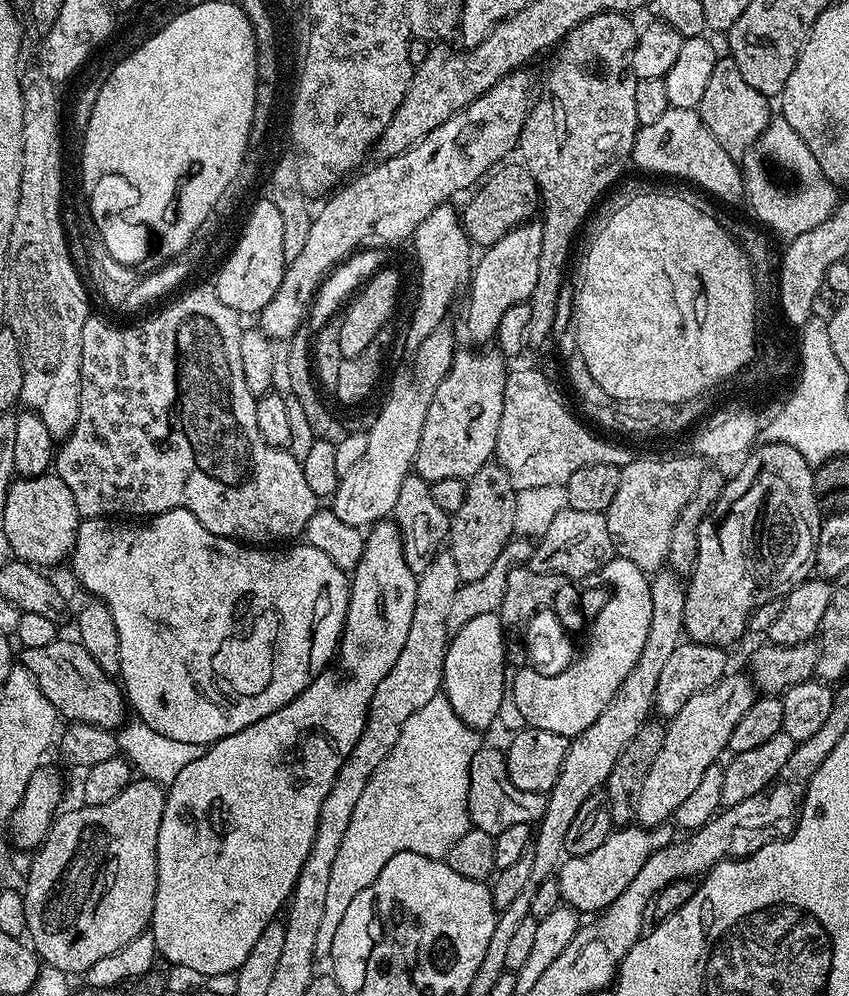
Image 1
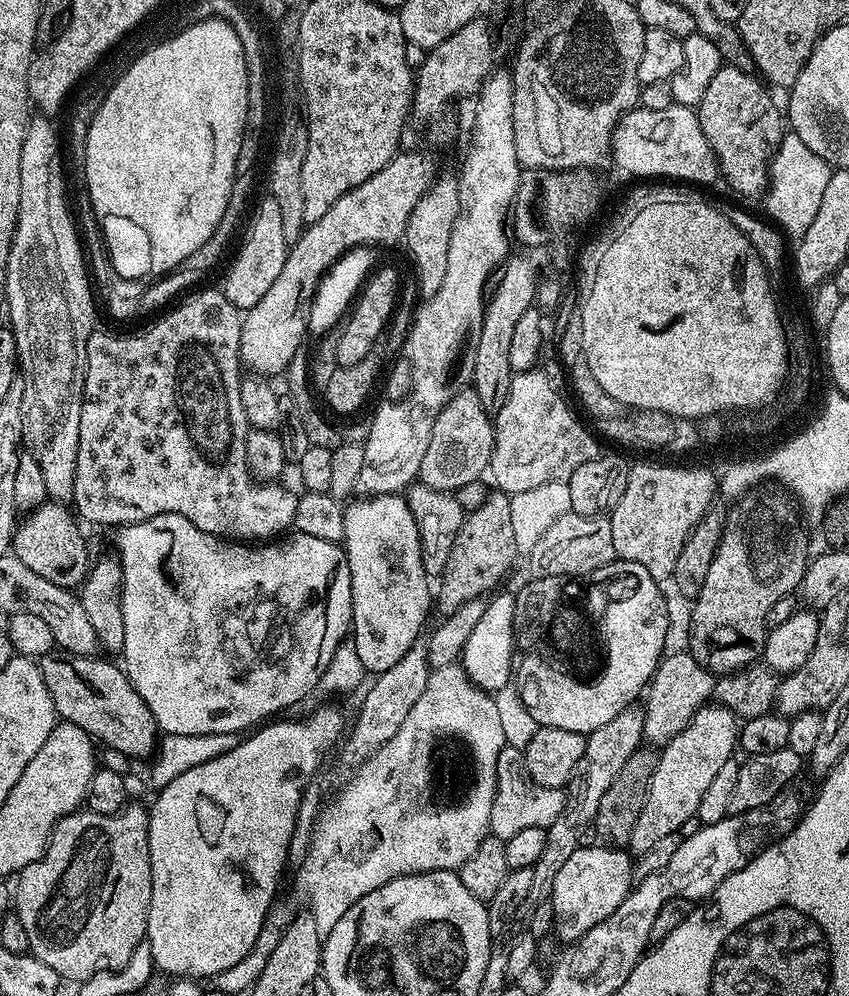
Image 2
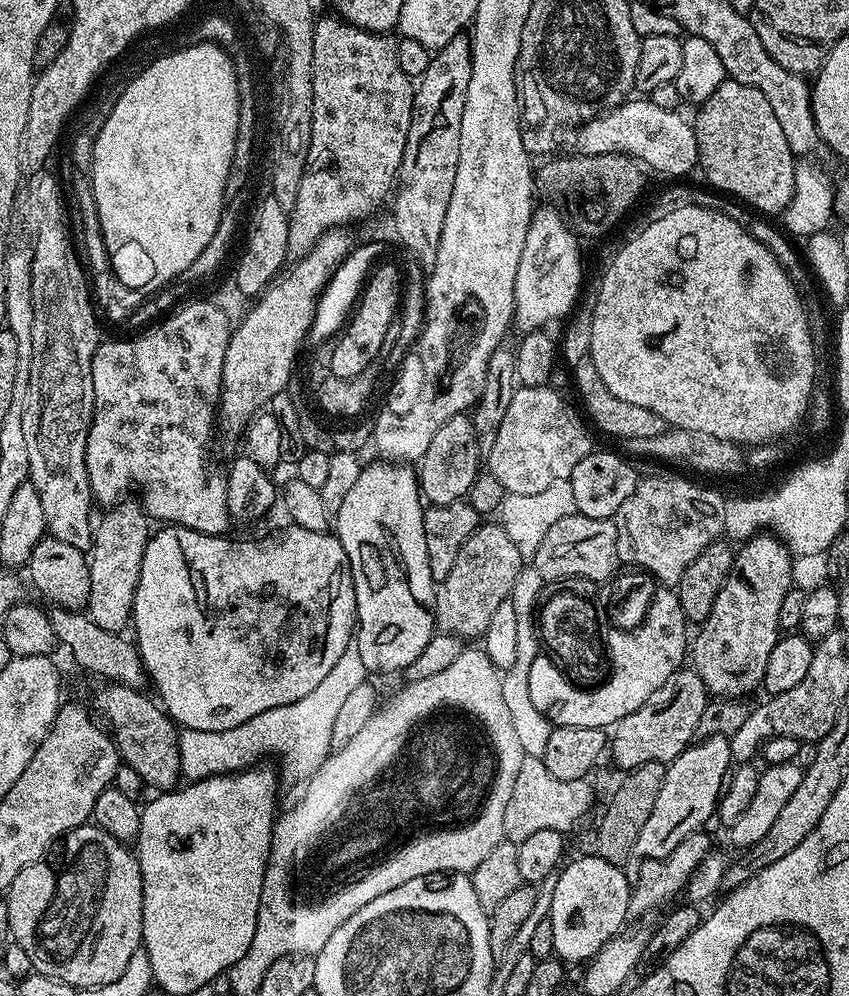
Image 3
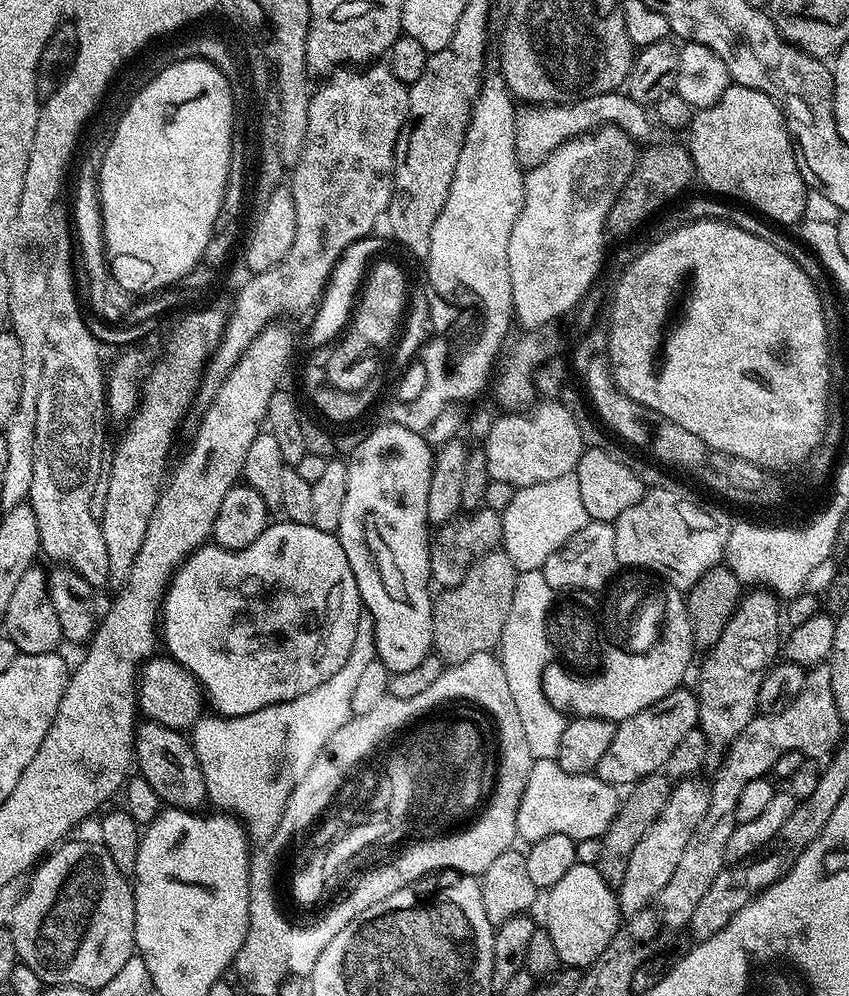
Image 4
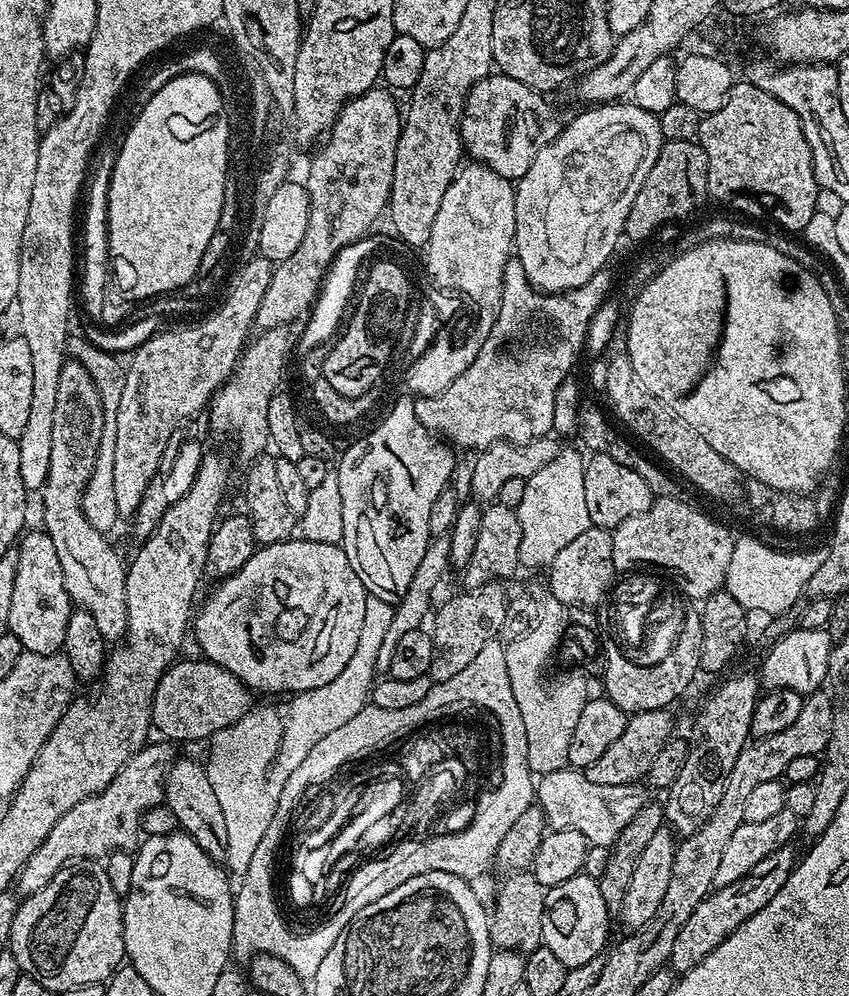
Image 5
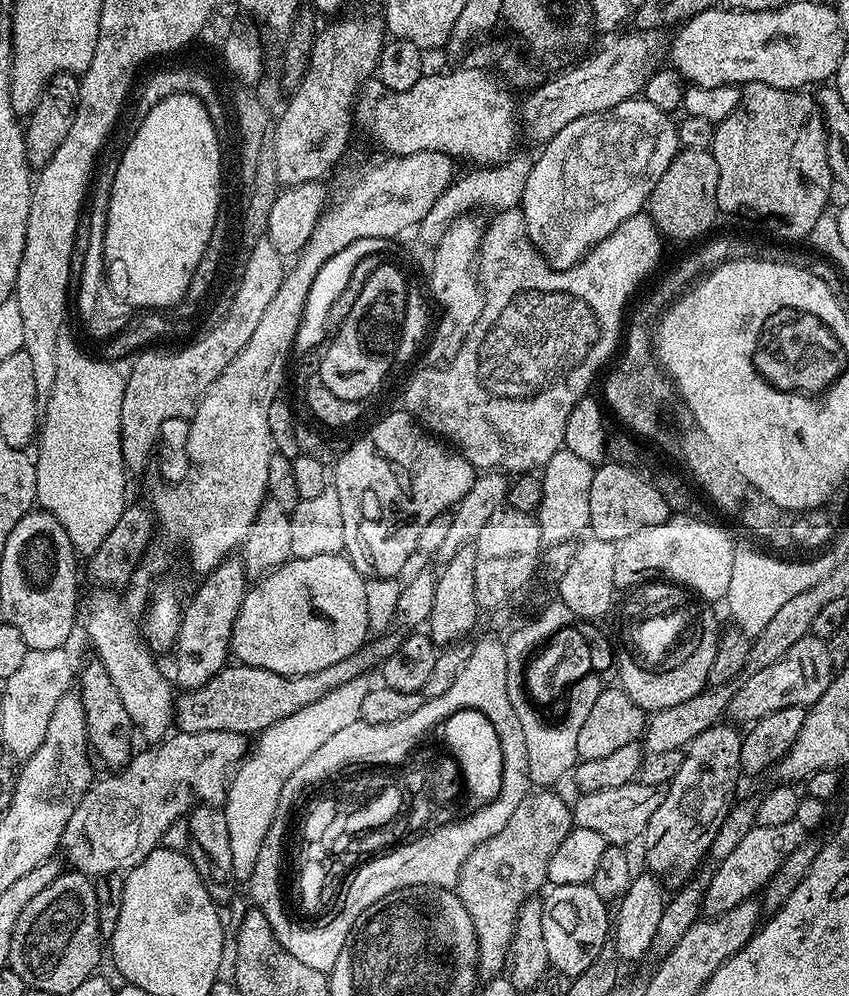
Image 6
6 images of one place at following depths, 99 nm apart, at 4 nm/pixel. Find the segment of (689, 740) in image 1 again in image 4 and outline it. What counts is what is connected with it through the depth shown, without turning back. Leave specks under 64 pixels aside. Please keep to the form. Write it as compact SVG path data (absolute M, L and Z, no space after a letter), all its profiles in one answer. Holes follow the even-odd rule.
M700 778L681 779L673 787L666 806L662 806L662 814L658 814L657 820L649 826L634 848L626 876L618 887L621 917L631 918L646 910L646 906L658 894L662 894L666 882L670 882L670 874L674 874L682 858L682 850L686 850L686 842L690 842L690 834L694 834L698 822L702 822L708 809L709 785L696 779Z

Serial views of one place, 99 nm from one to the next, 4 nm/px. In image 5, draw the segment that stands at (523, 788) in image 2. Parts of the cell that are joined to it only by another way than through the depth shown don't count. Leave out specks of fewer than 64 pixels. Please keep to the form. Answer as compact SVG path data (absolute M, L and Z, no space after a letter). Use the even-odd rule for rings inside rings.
M571 766L540 776L534 788L535 799L544 811L544 819L549 829L578 830L578 834L588 839L589 845L609 849L622 830L629 826L630 820L649 803L648 795L649 789L643 783L602 786L598 782L590 782L590 778L586 778L583 771Z

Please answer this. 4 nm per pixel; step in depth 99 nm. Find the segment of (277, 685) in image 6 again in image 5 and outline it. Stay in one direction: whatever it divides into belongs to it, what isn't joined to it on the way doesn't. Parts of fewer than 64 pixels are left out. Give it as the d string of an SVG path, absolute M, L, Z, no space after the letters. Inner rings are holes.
M177 659L162 674L152 699L152 727L168 742L176 740L207 741L218 730L238 722L254 707L253 689L247 688L230 670L212 660Z

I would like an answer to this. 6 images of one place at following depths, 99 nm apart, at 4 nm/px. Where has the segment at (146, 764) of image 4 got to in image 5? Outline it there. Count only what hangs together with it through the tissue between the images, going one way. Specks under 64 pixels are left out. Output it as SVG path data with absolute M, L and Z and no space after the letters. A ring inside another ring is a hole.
M181 759L173 763L167 776L164 777L164 799L167 811L177 818L179 827L211 860L223 861L226 854L226 817L222 814L222 805L214 794L214 786L210 786L207 767L194 760Z

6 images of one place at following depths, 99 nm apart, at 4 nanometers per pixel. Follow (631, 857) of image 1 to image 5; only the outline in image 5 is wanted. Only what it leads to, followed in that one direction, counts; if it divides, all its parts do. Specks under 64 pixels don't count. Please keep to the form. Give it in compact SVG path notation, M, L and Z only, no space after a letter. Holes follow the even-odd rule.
M581 874L547 889L544 897L542 944L543 947L550 949L568 969L590 962L609 947L608 923L610 917L606 910L606 902L602 902L599 879Z

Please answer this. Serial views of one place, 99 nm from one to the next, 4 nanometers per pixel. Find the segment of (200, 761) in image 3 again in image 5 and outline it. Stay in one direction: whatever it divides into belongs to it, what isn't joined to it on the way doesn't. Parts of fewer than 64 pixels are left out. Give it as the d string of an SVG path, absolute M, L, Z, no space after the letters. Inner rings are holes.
M368 595L358 646L354 646L354 654L338 673L338 678L326 682L326 686L295 693L289 704L253 707L252 711L238 718L238 722L210 737L206 767L210 786L214 786L214 794L226 817L226 854L222 864L229 877L239 878L246 874L250 858L254 858L254 850L258 850L274 818L274 810L278 810L278 798L282 798L290 774L302 766L306 754L310 754L326 734L338 730L338 726L346 726L346 722L369 703L378 676L375 668L378 650L389 629L393 609L393 605L382 598Z

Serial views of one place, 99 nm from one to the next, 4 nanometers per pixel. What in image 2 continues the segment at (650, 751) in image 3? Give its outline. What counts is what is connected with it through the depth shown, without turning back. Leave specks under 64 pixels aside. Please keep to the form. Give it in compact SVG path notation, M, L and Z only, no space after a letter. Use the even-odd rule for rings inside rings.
M669 651L661 659L660 665L656 667L656 672L652 675L646 689L646 695L643 697L643 700L645 699L642 700L644 740L649 745L663 746L669 744L675 736L682 734L682 730L686 730L690 718L694 718L696 711L705 707L713 699L712 691L716 685L717 677L708 669L703 668L692 657L691 651L683 651Z

